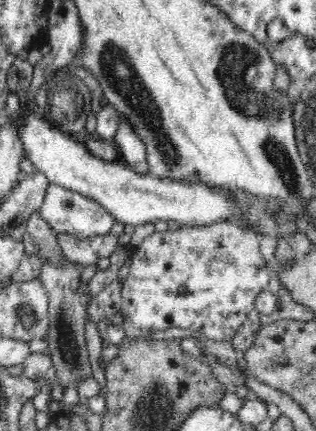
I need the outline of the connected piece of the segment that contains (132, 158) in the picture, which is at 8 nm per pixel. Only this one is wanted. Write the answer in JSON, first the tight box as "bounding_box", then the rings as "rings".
{"bounding_box":[112,114,149,173],"rings":[[[123,114],[118,115],[118,131],[112,137],[121,160],[128,164],[136,173],[149,173],[147,151],[142,137],[139,137],[134,126],[127,121]]]}

